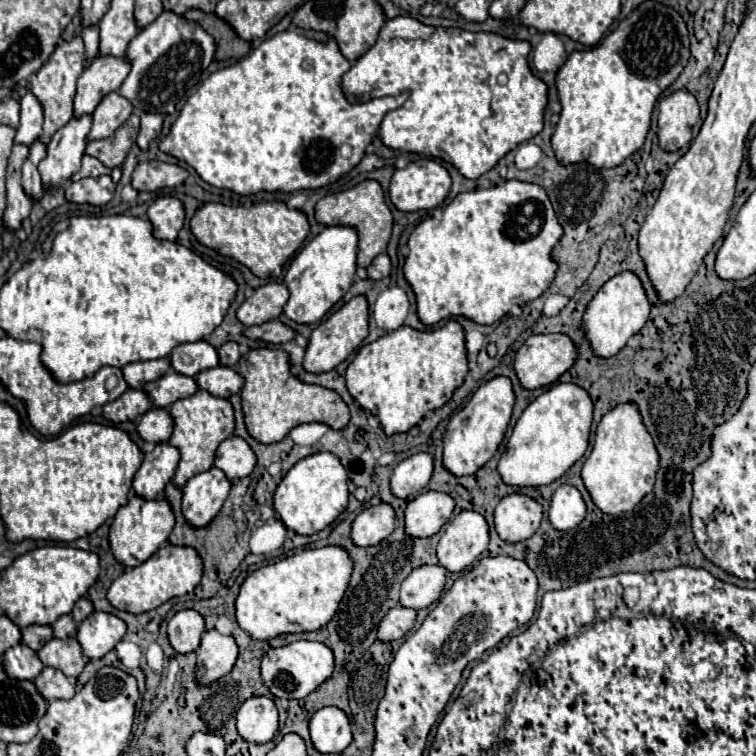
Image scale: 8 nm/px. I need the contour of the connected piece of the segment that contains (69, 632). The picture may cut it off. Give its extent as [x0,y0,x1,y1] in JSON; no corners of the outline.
[51,615,77,639]

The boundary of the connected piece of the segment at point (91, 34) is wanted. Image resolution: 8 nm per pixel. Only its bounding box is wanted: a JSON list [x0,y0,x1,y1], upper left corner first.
[81,27,99,69]

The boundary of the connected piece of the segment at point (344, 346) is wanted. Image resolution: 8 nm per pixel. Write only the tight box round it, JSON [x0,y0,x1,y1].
[303,295,369,373]

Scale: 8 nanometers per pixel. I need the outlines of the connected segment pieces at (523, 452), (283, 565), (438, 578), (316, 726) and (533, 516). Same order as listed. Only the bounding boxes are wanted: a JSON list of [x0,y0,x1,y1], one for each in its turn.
[[499,383,593,487],[235,547,353,639],[401,565,447,609],[309,707,351,753],[495,493,541,543]]

